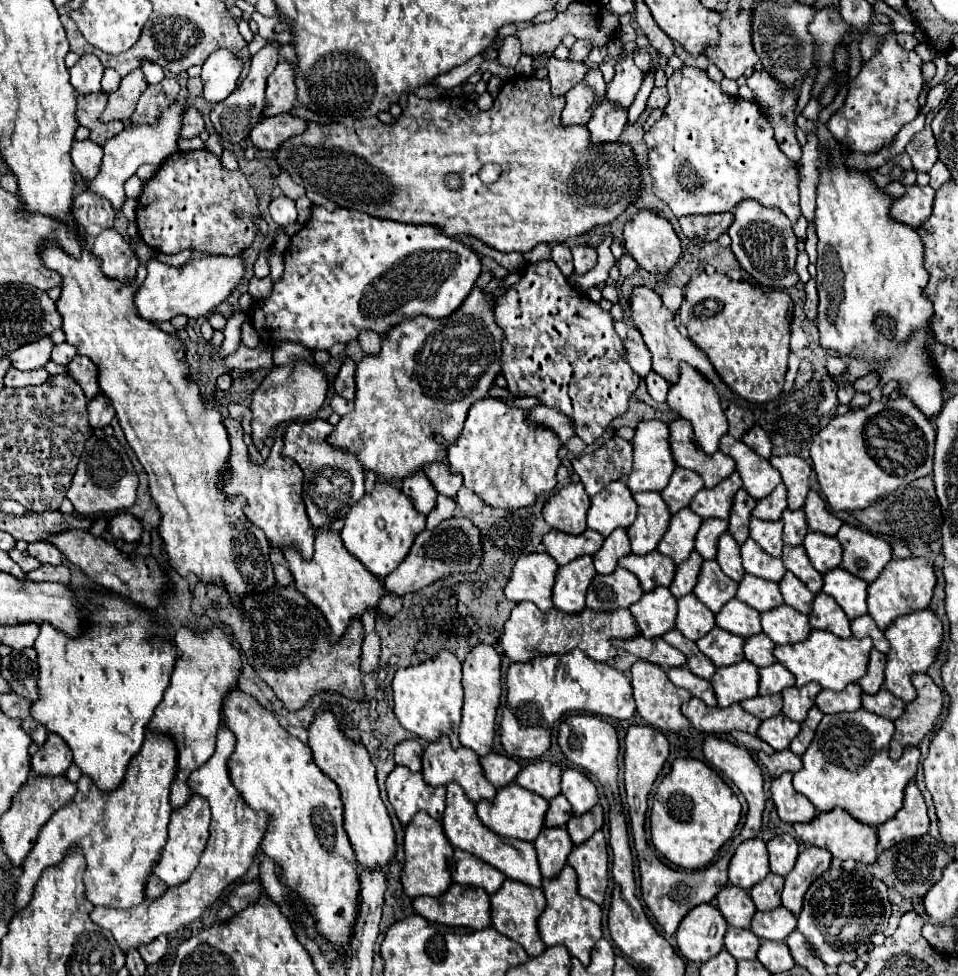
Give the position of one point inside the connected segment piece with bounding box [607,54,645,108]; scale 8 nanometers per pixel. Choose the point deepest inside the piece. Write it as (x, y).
(627, 80)

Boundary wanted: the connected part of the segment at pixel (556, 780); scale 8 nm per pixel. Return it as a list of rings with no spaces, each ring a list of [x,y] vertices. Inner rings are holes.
[[[533,760],[521,768],[515,782],[519,786],[543,796],[545,800],[551,800],[561,792],[561,788],[559,788],[561,768],[553,766],[551,762],[545,762],[545,760]]]

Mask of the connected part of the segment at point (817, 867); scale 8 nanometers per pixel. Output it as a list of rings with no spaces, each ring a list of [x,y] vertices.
[[[815,846],[803,848],[799,852],[795,868],[785,876],[781,904],[793,914],[799,914],[807,888],[819,874],[823,874],[829,868],[829,862],[831,862],[831,852],[815,848]]]

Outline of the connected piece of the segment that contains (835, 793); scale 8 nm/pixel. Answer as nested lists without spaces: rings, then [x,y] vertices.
[[[859,708],[857,712],[839,712],[839,714],[827,714],[815,732],[815,738],[811,740],[807,752],[801,756],[803,768],[793,774],[793,788],[807,796],[809,802],[817,808],[817,812],[829,812],[835,806],[847,810],[851,816],[855,816],[859,822],[877,826],[881,822],[891,820],[903,804],[903,790],[907,782],[915,776],[919,766],[919,748],[907,746],[899,760],[889,758],[889,740],[893,736],[893,722],[877,716],[865,708]]]

